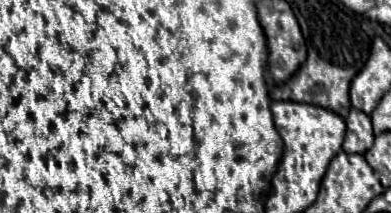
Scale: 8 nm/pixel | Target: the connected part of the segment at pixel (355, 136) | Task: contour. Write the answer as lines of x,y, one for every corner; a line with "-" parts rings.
352,108
350,116
346,120
346,126
348,126
346,140
342,144
344,152
348,152
348,154
364,154
368,148
372,148
372,144
374,144
372,122
364,112

